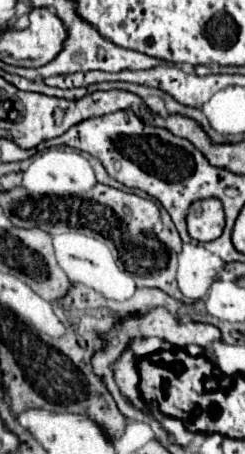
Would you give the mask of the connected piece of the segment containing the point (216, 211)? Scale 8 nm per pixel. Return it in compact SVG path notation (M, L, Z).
M205 198L191 204L187 214L187 230L193 240L211 242L221 236L223 228L225 228L225 214L217 198Z

